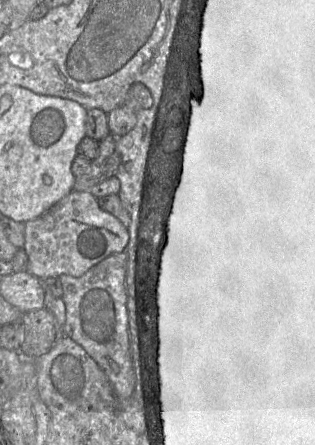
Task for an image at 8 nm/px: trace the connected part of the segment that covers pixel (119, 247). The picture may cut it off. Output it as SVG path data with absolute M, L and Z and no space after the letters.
M72 190L43 215L25 223L27 271L40 280L61 275L80 277L109 255L124 250L128 240L127 227L101 209L97 197L90 191Z

